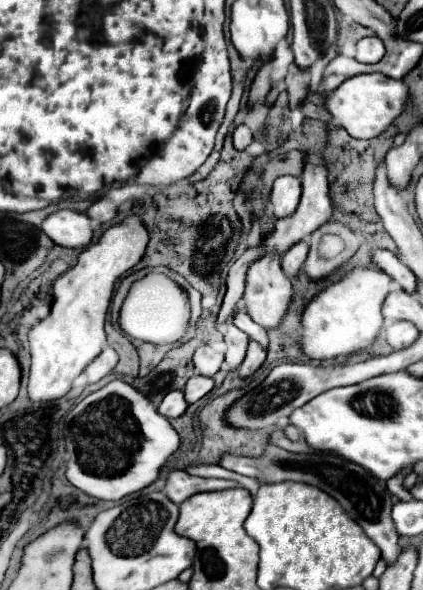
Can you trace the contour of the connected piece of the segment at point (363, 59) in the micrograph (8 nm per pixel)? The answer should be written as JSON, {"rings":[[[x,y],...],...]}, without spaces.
{"rings":[[[363,37],[357,43],[355,59],[359,63],[379,63],[385,55],[385,45],[379,37]]]}

